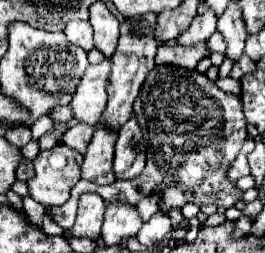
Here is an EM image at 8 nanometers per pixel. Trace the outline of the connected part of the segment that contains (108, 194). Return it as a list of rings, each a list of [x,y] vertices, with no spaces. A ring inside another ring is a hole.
[[[157,65],[141,85],[135,99],[135,115],[141,123],[141,131],[147,139],[147,163],[143,175],[129,181],[115,181],[105,187],[97,187],[89,181],[79,181],[71,189],[71,199],[61,207],[49,207],[49,217],[65,231],[73,227],[81,193],[99,193],[107,203],[123,199],[137,205],[153,187],[165,187],[165,199],[161,211],[181,209],[185,203],[217,203],[217,207],[229,209],[241,199],[241,191],[227,179],[227,169],[247,139],[247,123],[241,107],[241,99],[223,93],[211,79],[197,69],[181,69],[173,65]]]

